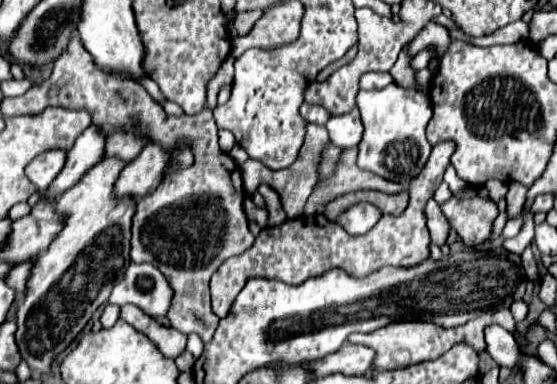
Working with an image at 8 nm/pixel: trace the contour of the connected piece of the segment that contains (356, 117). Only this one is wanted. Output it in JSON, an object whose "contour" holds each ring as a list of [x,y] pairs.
{"contour":[[[358,109],[346,113],[346,115],[338,115],[338,117],[330,117],[326,123],[330,141],[334,145],[338,145],[340,149],[350,149],[356,147],[358,141],[362,139],[362,121],[360,121],[360,113]]]}

